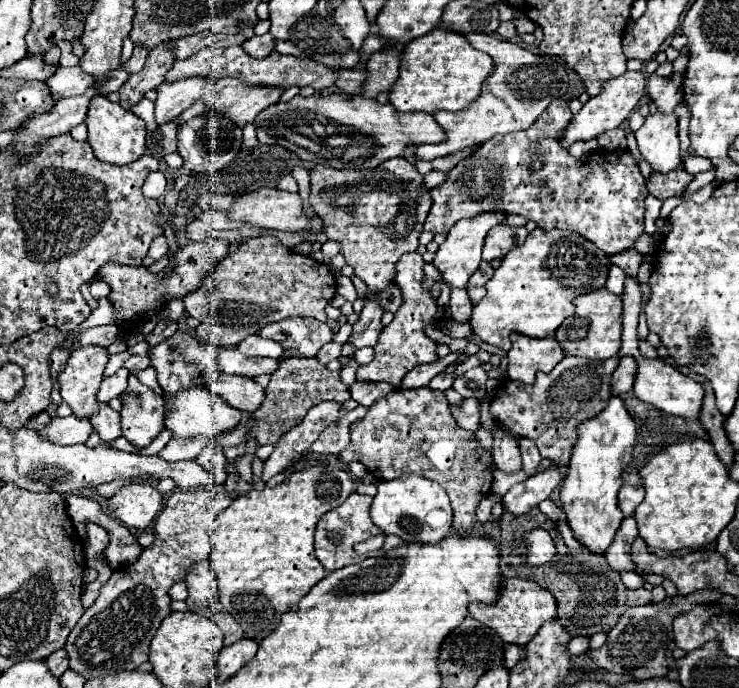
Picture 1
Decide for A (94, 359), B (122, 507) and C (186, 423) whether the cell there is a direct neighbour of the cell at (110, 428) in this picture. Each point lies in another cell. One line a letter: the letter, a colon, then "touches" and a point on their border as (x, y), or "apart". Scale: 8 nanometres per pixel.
A: touches (96, 410)
B: apart
C: apart

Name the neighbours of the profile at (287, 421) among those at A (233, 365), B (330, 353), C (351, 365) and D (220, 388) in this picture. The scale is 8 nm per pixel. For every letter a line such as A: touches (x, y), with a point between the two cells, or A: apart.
A: touches (276, 368)
B: touches (319, 361)
C: touches (341, 379)
D: touches (262, 401)

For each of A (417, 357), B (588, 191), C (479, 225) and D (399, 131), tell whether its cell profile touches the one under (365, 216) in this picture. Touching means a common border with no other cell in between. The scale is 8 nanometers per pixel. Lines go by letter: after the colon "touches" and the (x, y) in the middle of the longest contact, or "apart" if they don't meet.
A: touches (397, 261)
B: touches (428, 210)
C: apart
D: touches (356, 169)

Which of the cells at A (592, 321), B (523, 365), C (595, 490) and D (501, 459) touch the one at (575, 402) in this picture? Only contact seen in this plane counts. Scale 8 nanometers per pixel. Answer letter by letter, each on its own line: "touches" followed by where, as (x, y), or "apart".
A: touches (591, 359)
B: touches (536, 374)
C: touches (579, 423)
D: touches (508, 431)

